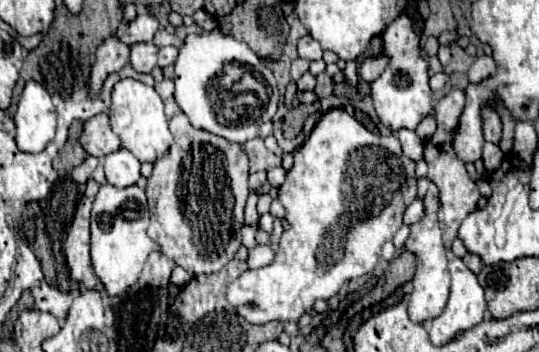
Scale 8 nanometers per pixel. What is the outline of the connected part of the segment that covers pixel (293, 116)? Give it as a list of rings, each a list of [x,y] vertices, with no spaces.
[[[315,102],[315,104],[299,104],[297,108],[289,110],[285,114],[285,118],[283,118],[283,136],[285,138],[295,138],[301,132],[307,116],[317,112],[317,110],[319,110],[319,102]]]

